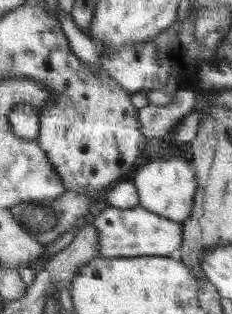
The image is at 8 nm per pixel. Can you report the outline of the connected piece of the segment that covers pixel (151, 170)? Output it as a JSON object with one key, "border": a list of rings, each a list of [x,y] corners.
{"border":[[[172,156],[168,160],[142,164],[137,168],[133,183],[142,208],[180,223],[190,216],[197,191],[197,172],[186,159]]]}

